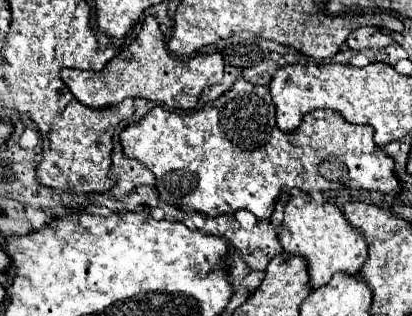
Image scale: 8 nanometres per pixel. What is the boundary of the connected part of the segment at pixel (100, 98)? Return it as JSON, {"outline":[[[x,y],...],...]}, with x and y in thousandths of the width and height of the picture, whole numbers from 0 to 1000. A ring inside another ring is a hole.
{"outline":[[[354,54],[335,117],[291,161],[248,225],[194,225],[194,218],[150,218],[150,256],[175,288],[175,301],[209,339],[252,345],[286,332],[306,307],[350,307],[383,332],[413,345],[466,351],[481,326],[495,275],[539,256],[544,206],[534,168],[500,168],[476,180],[422,180],[403,161],[398,111],[374,54]]]}

